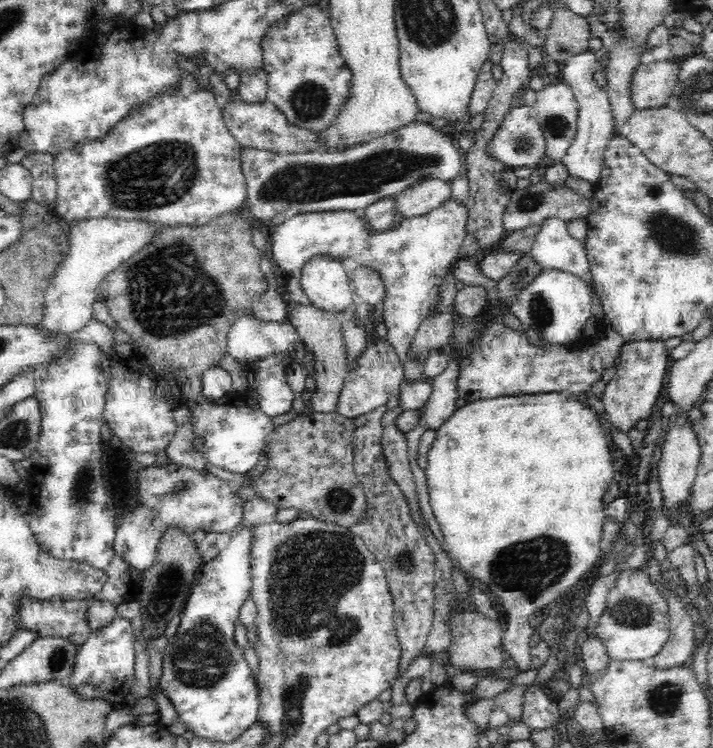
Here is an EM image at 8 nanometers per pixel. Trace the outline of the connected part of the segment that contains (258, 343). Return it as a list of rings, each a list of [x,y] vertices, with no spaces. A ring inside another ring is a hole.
[[[240,316],[228,330],[227,334],[227,354],[236,358],[240,364],[247,366],[253,363],[257,358],[268,356],[270,353],[281,352],[287,354],[292,361],[302,364],[306,356],[306,345],[296,332],[294,325],[290,323],[287,317],[282,322],[264,322],[254,316]]]

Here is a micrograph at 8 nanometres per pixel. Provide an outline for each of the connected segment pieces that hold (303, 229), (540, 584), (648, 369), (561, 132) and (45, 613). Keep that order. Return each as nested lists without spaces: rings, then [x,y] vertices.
[[[452,196],[447,197],[446,200],[444,200],[442,204],[438,206],[438,208],[434,208],[434,210],[427,212],[424,216],[413,216],[413,218],[402,219],[400,224],[398,224],[398,227],[392,226],[385,231],[372,231],[372,229],[370,229],[370,225],[364,221],[364,218],[355,215],[354,211],[335,210],[302,213],[296,216],[288,216],[286,218],[286,222],[274,230],[274,236],[272,236],[272,248],[270,248],[270,252],[272,252],[272,260],[274,260],[274,262],[280,266],[278,270],[282,270],[282,272],[292,272],[292,270],[299,270],[300,273],[303,265],[306,264],[306,262],[310,260],[312,256],[318,256],[319,253],[330,253],[330,255],[334,255],[334,257],[340,257],[343,262],[349,264],[349,267],[365,266],[366,268],[375,270],[377,275],[382,279],[386,291],[384,300],[381,304],[383,321],[386,325],[386,341],[388,341],[388,344],[391,344],[396,349],[398,358],[405,363],[409,358],[409,348],[412,338],[414,338],[413,334],[416,332],[416,330],[418,330],[418,327],[423,320],[426,320],[428,316],[432,316],[436,313],[435,308],[437,307],[438,299],[441,298],[441,284],[445,282],[446,275],[451,271],[451,268],[454,264],[454,259],[458,258],[458,249],[460,249],[460,246],[467,235],[465,224],[467,223],[468,215],[469,213],[467,212],[466,205],[461,204],[461,201],[454,199]]]
[[[547,392],[540,395],[516,395],[497,396],[491,399],[475,400],[466,402],[462,407],[457,408],[454,414],[436,431],[436,440],[432,442],[430,451],[427,453],[428,464],[424,467],[426,473],[426,485],[430,506],[434,511],[434,517],[440,525],[444,540],[449,548],[450,558],[454,558],[456,565],[461,570],[466,570],[472,578],[484,582],[492,594],[502,600],[502,606],[508,615],[505,617],[505,632],[503,633],[503,649],[510,653],[512,660],[516,662],[516,668],[524,673],[533,666],[532,648],[528,641],[532,636],[532,627],[529,625],[530,616],[534,612],[543,612],[562,596],[570,586],[573,586],[584,576],[600,554],[600,539],[602,528],[605,527],[606,506],[602,496],[607,492],[615,476],[614,466],[612,466],[612,456],[610,448],[606,442],[606,436],[598,415],[583,401],[570,398],[564,392]]]
[[[638,340],[625,342],[622,346],[620,366],[614,372],[614,377],[606,383],[602,392],[601,401],[604,404],[605,420],[628,432],[638,420],[649,419],[658,404],[664,386],[664,376],[668,370],[669,350],[664,345],[664,340]]]
[[[568,84],[544,85],[536,91],[535,105],[540,128],[544,130],[545,156],[559,161],[566,156],[577,133],[579,107]]]
[[[23,599],[20,604],[22,629],[37,632],[37,638],[67,638],[72,644],[81,645],[93,631],[85,622],[88,605],[89,601]]]

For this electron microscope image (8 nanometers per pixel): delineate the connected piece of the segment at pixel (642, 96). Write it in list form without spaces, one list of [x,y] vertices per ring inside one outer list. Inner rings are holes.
[[[680,60],[651,61],[635,66],[630,76],[630,96],[637,110],[667,107],[675,94]]]

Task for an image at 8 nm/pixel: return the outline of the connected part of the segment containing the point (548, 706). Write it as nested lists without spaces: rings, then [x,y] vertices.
[[[530,685],[523,696],[522,722],[530,730],[546,730],[559,724],[558,701],[549,698],[541,687]]]

